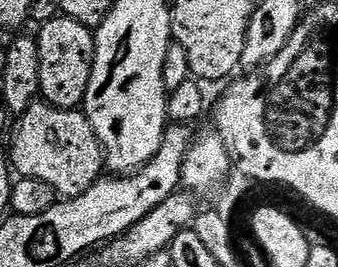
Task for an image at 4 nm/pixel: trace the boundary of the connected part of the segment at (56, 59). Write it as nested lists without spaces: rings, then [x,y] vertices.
[[[59,16],[50,22],[40,23],[41,34],[36,35],[39,44],[39,84],[41,85],[41,98],[51,106],[60,110],[76,110],[85,101],[87,84],[91,80],[93,67],[93,48],[95,34],[82,22],[74,18]]]

